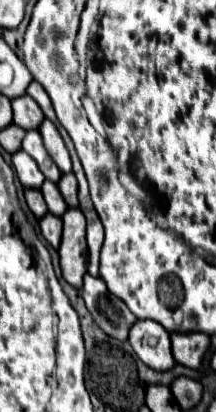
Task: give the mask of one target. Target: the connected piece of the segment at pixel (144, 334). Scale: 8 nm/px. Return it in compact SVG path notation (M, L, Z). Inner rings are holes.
M138 320L130 330L130 344L136 356L158 372L166 372L176 366L170 346L170 332L158 326L158 322Z

